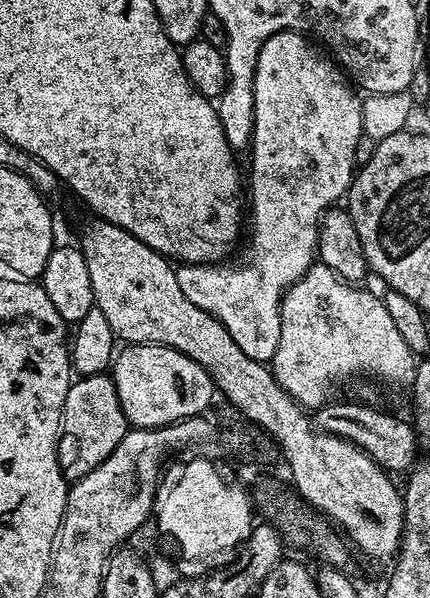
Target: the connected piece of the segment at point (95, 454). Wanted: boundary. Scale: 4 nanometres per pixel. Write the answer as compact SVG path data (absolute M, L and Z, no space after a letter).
M108 374L80 376L71 384L62 406L59 443L56 447L59 467L68 482L75 482L101 463L124 439L129 430L115 381Z

